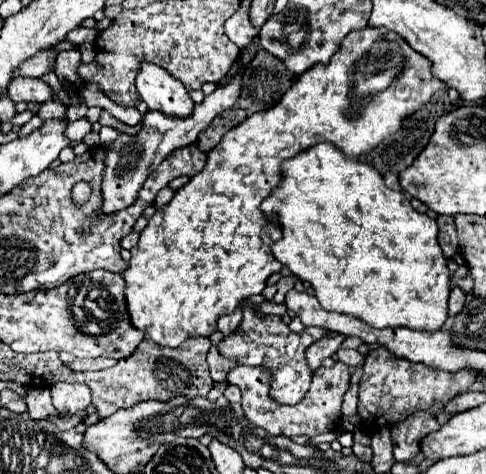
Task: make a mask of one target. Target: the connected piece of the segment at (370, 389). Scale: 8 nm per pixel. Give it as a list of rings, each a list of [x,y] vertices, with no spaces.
[[[385,348],[373,350],[365,364],[363,364],[363,376],[359,382],[359,406],[357,414],[361,414],[371,426],[389,426],[405,420],[409,414],[415,414],[419,410],[425,410],[433,416],[443,414],[443,408],[447,402],[451,402],[455,396],[467,391],[467,370],[461,370],[457,374],[451,372],[433,372],[431,368],[423,364],[413,364],[403,358],[397,358],[389,354]]]

